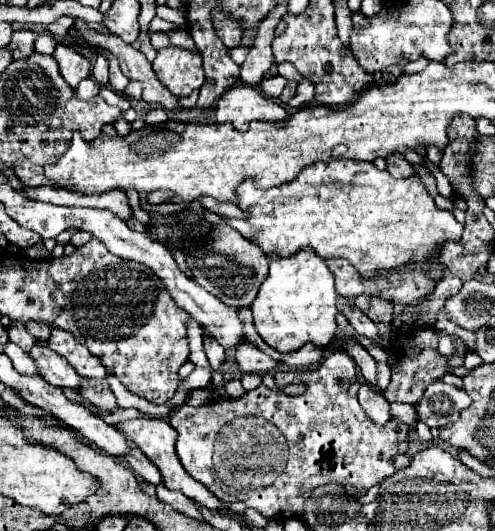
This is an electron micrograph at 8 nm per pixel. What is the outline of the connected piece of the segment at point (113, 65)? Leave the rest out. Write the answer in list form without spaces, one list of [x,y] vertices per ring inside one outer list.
[[[97,49],[97,53],[107,57],[107,61],[109,61],[109,83],[111,83],[111,87],[113,87],[117,93],[121,93],[121,91],[127,87],[129,79],[121,73],[119,61],[115,61],[115,57],[111,57],[111,53],[107,53],[107,49]]]

